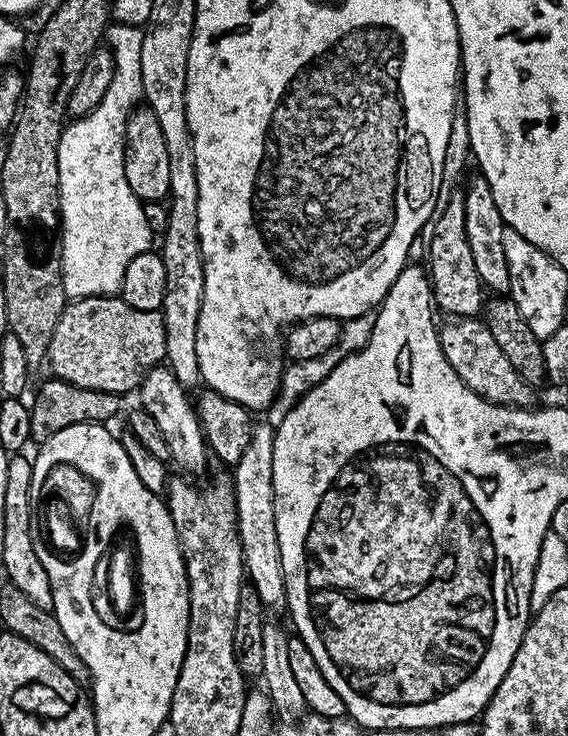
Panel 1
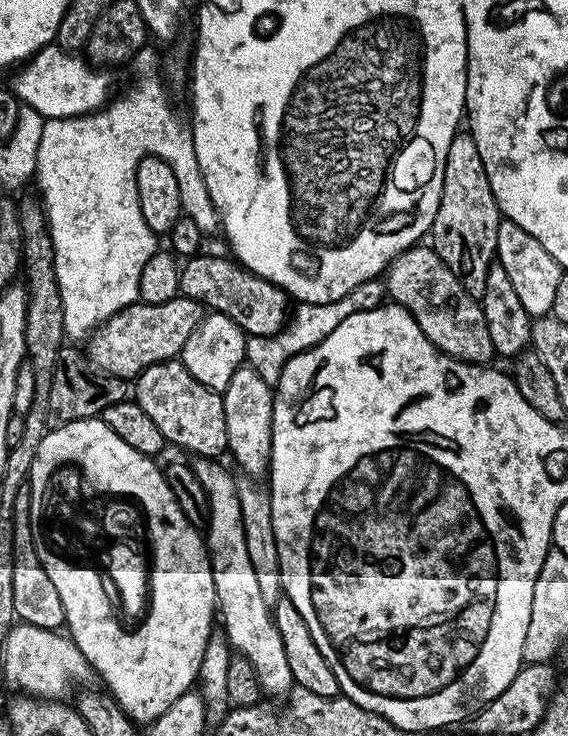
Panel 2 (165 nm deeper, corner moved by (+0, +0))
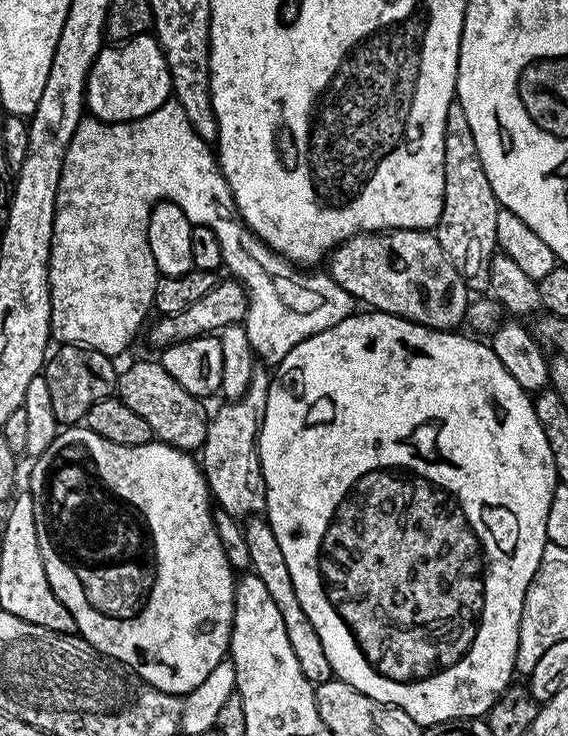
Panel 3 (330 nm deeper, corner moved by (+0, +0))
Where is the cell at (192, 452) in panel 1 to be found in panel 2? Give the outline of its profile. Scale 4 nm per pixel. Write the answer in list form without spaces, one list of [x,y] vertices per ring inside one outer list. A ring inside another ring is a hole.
[[[196,458],[190,465],[208,499],[206,547],[214,574],[218,620],[221,625],[224,623],[223,634],[233,653],[244,656],[246,662],[254,666],[261,693],[287,697],[294,687],[294,681],[290,665],[286,662],[282,634],[278,634],[278,626],[272,620],[270,605],[262,599],[254,565],[250,563],[250,554],[246,551],[246,530],[242,530],[242,502],[238,502],[238,482],[215,459]]]

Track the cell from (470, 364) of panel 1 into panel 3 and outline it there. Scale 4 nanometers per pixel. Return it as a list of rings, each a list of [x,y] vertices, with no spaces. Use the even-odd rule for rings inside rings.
[[[394,228],[390,232],[361,232],[332,249],[326,271],[342,290],[377,312],[441,330],[456,330],[465,323],[469,290],[431,231]]]

